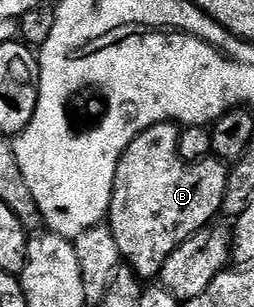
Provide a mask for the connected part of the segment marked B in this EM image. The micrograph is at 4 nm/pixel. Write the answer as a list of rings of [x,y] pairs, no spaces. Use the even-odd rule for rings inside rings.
[[[171,122],[168,124],[157,124],[156,126],[152,126],[148,130],[141,132],[140,135],[138,135],[138,137],[124,150],[124,154],[118,163],[116,178],[114,179],[114,189],[112,190],[110,210],[108,213],[108,227],[112,230],[112,238],[120,250],[123,261],[125,261],[129,268],[131,268],[139,278],[146,282],[150,282],[149,280],[152,279],[153,276],[155,279],[155,277],[161,273],[164,262],[168,258],[168,254],[175,252],[184,241],[190,239],[191,236],[196,235],[201,228],[207,227],[207,225],[213,221],[210,219],[212,219],[214,215],[219,215],[219,213],[222,212],[222,203],[224,202],[224,194],[226,193],[226,176],[222,174],[220,174],[220,176],[202,176],[202,170],[204,170],[202,164],[184,163],[178,153],[179,131],[179,125]]]

